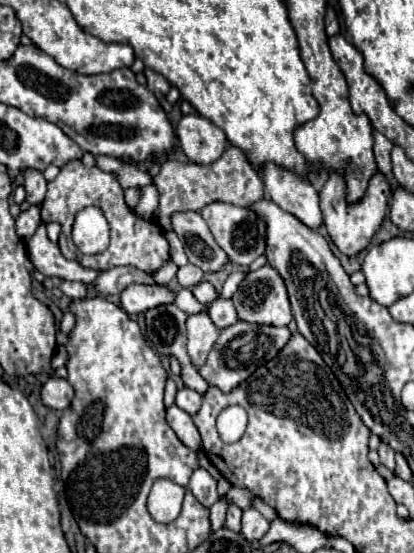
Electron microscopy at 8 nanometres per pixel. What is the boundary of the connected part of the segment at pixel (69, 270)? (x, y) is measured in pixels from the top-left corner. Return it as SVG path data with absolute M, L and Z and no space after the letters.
M45 224L37 228L33 238L29 238L25 246L27 246L27 256L31 258L35 270L39 270L45 276L57 276L63 280L79 280L85 284L93 282L93 278L99 276L99 272L95 270L83 270L79 262L67 260L59 252L59 246L47 238Z

